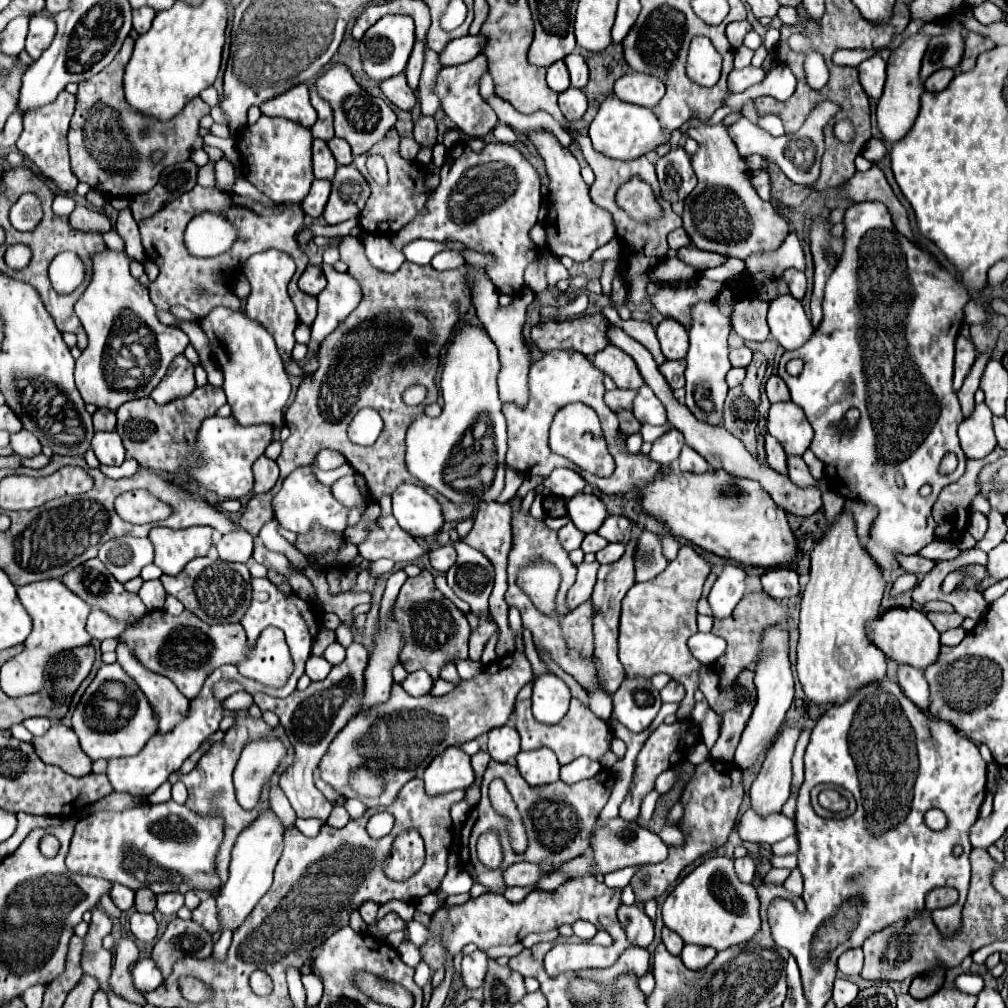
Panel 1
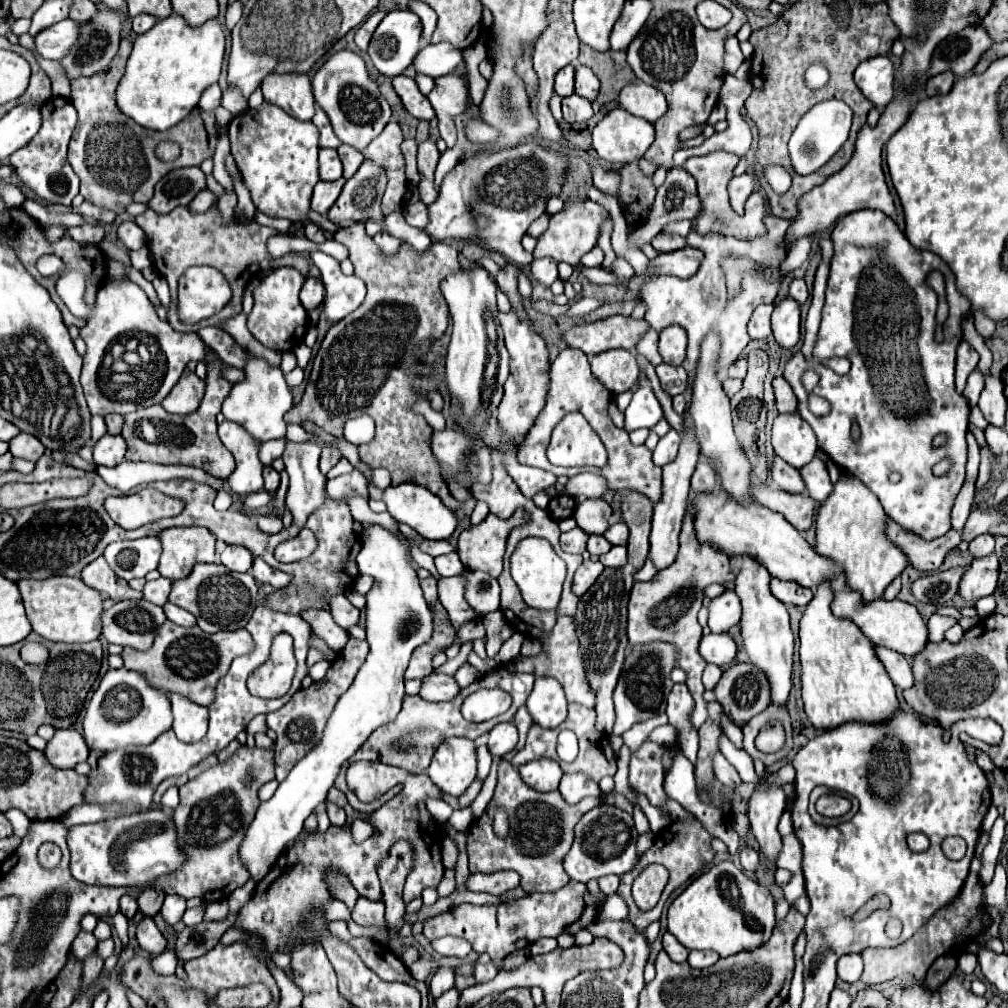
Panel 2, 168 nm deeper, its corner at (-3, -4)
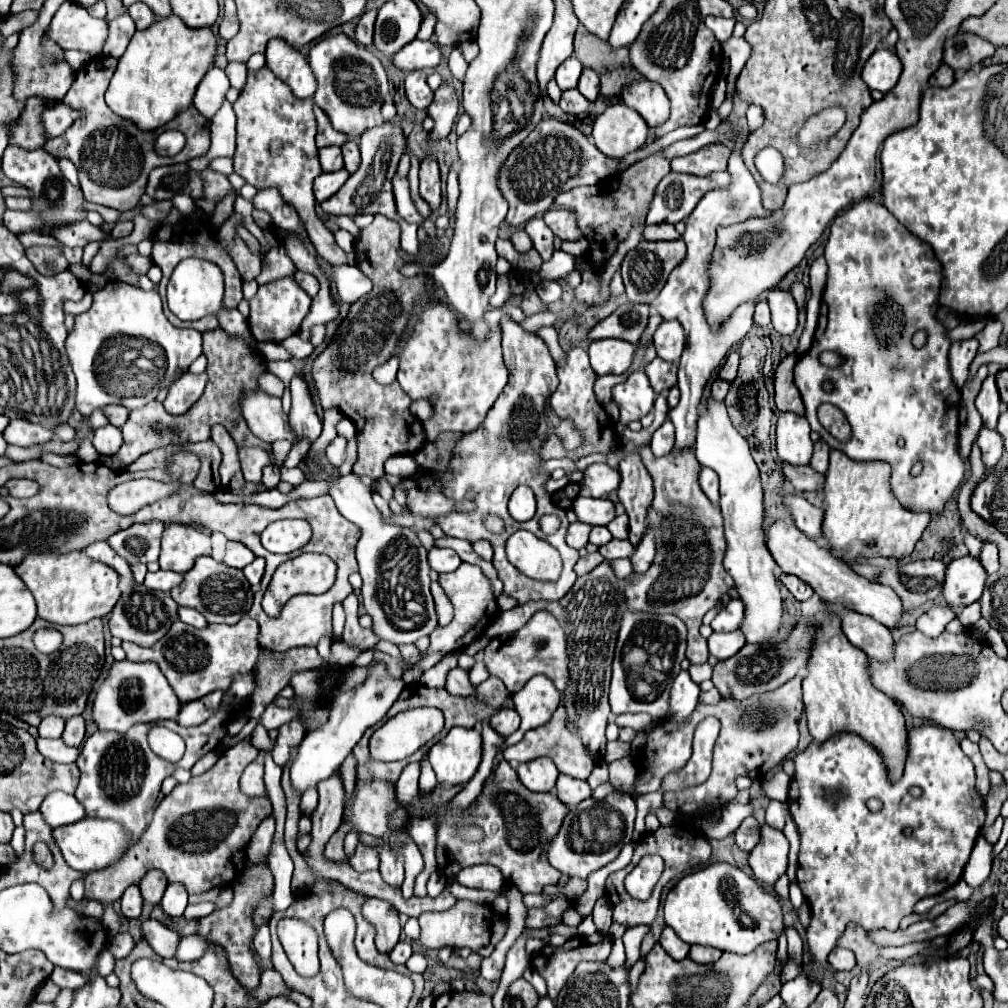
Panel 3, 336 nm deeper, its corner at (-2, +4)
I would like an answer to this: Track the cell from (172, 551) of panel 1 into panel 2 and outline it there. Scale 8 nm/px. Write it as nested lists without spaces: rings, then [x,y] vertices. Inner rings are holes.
[[[167,528],[159,534],[163,554],[159,572],[163,578],[179,580],[191,574],[197,562],[215,562],[215,536],[203,528]]]

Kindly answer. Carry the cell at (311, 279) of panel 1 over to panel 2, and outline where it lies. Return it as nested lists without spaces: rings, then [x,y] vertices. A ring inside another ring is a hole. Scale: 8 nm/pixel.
[[[307,278],[303,288],[301,288],[301,302],[307,310],[317,308],[323,302],[325,296],[325,286],[319,278]]]

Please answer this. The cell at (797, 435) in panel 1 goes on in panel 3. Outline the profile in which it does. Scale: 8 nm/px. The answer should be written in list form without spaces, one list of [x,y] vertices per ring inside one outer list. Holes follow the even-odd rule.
[[[782,412],[776,426],[776,446],[780,460],[794,466],[806,466],[814,450],[808,420],[792,412]]]

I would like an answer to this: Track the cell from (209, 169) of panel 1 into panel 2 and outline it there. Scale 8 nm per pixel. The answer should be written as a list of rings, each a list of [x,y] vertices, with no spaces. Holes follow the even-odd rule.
[[[205,188],[205,190],[201,190],[201,192],[193,198],[193,202],[189,204],[189,208],[191,208],[193,212],[205,212],[213,202],[215,202],[215,194],[213,194],[209,188]]]

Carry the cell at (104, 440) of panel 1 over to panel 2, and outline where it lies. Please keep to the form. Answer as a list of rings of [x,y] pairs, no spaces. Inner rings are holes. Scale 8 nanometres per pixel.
[[[105,434],[93,446],[93,460],[95,464],[103,464],[103,466],[117,466],[119,462],[125,460],[125,448],[127,446],[121,436]]]

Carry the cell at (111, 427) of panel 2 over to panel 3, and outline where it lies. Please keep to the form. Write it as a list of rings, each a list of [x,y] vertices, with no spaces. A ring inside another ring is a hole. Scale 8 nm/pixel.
[[[106,406],[104,408],[104,414],[106,414],[106,418],[110,420],[110,424],[114,424],[114,426],[122,426],[124,422],[126,422],[126,418],[128,418],[128,410],[126,408],[122,408],[122,406]]]

